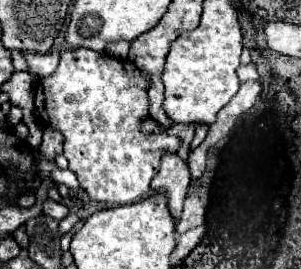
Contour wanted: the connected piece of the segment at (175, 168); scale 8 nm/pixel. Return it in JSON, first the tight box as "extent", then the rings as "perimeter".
{"extent":[152,152,190,220],"perimeter":[[[164,152],[160,170],[158,170],[158,174],[154,176],[154,182],[152,182],[152,190],[164,192],[168,196],[168,208],[170,208],[170,212],[176,220],[180,218],[182,202],[186,198],[188,186],[190,186],[188,164],[184,160],[180,160],[178,154]]]}

